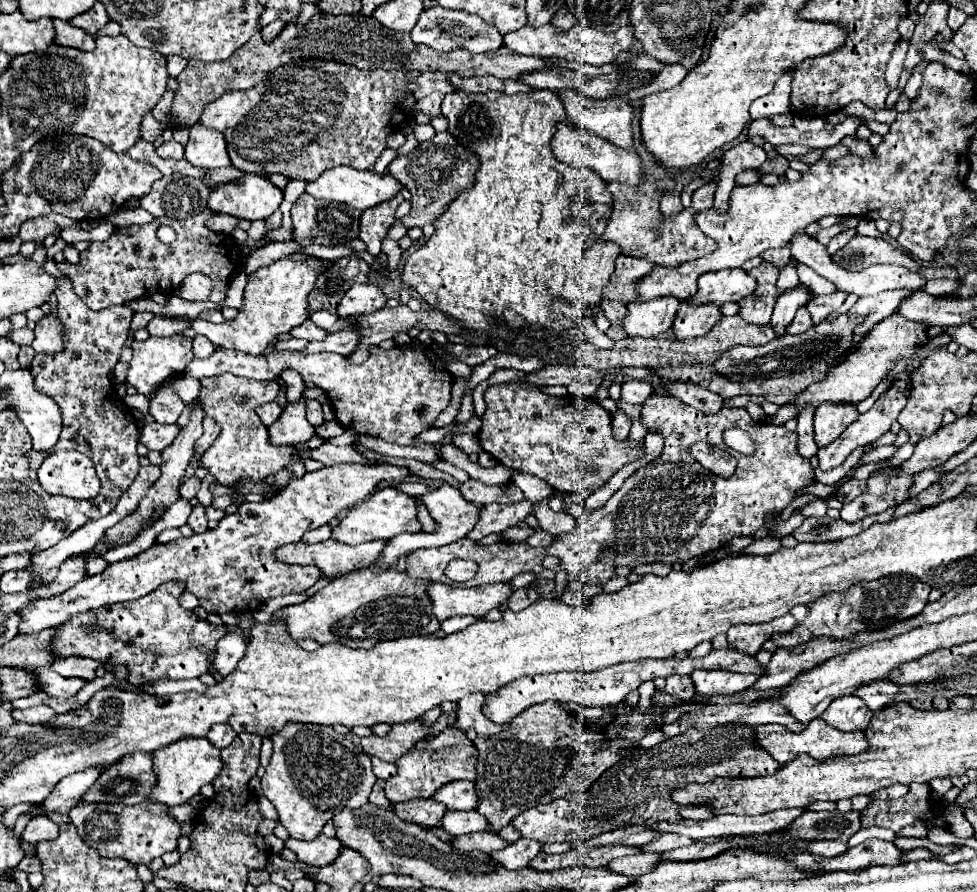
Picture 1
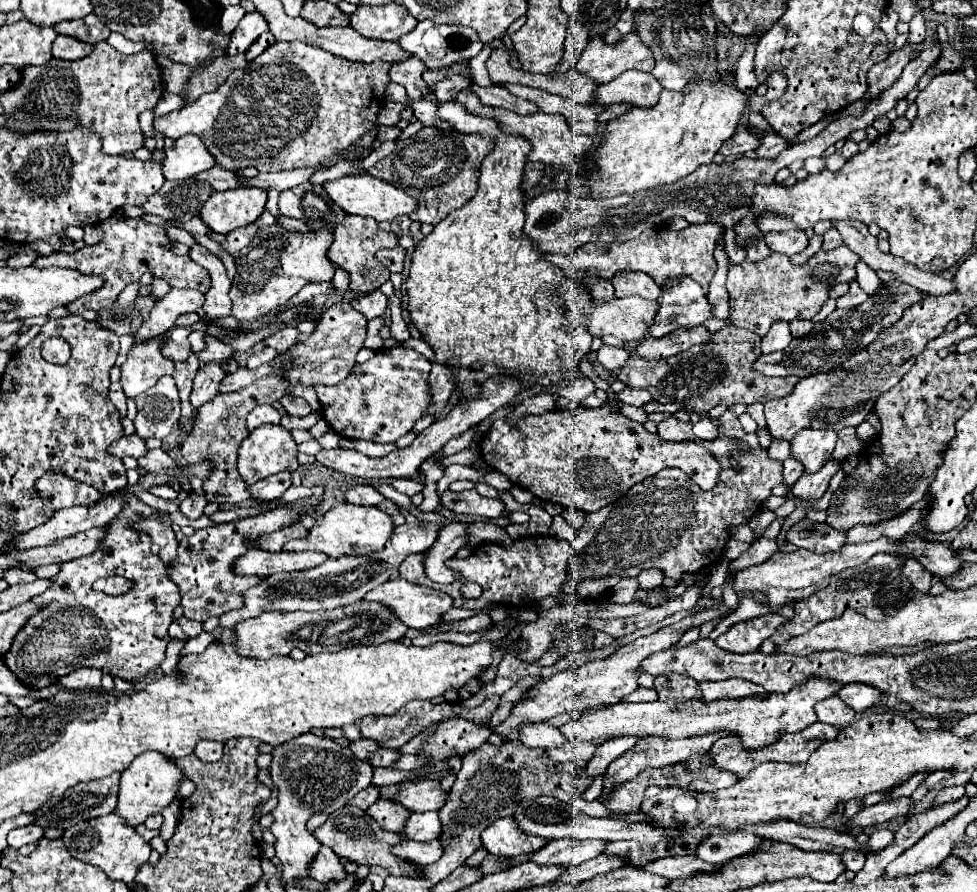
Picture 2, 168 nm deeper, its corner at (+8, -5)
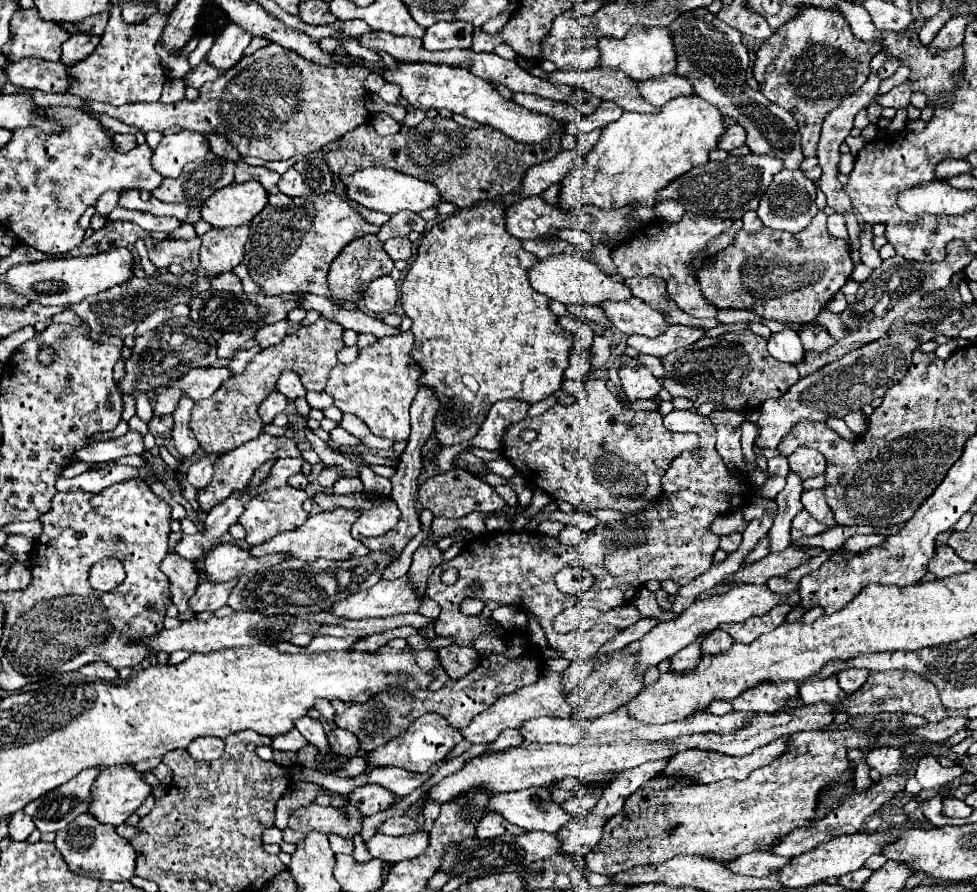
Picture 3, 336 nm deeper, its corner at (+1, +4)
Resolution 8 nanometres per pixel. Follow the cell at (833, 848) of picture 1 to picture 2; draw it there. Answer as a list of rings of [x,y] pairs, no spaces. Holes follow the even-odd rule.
[[[844,851],[842,853],[842,859],[844,859],[844,865],[850,871],[854,871],[854,873],[858,873],[864,867],[864,861],[866,861],[864,853],[860,853],[860,851]]]

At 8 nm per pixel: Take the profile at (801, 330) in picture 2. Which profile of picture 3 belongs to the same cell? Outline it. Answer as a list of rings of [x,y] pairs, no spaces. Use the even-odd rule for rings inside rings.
[[[815,322],[803,324],[803,328],[799,330],[799,338],[803,340],[803,348],[807,348],[807,350],[821,352],[833,344],[833,336],[827,332],[827,328],[821,324],[815,324]]]

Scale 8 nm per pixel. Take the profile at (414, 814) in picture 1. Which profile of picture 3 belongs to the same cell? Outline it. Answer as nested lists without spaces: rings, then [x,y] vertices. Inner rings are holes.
[[[365,784],[365,786],[355,788],[351,792],[349,802],[353,806],[357,806],[365,816],[371,816],[371,814],[377,814],[377,812],[393,808],[395,796],[385,788],[379,788],[379,786],[373,786],[373,784]]]

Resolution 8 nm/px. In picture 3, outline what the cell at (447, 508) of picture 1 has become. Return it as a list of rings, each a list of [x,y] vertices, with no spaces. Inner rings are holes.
[[[379,550],[369,552],[363,558],[351,558],[351,560],[317,558],[313,562],[305,562],[299,558],[289,558],[277,566],[243,574],[235,590],[231,592],[227,604],[233,610],[255,610],[261,608],[261,604],[265,604],[267,614],[289,612],[293,616],[305,616],[311,612],[329,610],[331,604],[345,600],[355,592],[375,586],[393,560],[395,558],[391,556],[391,552],[379,552]]]

